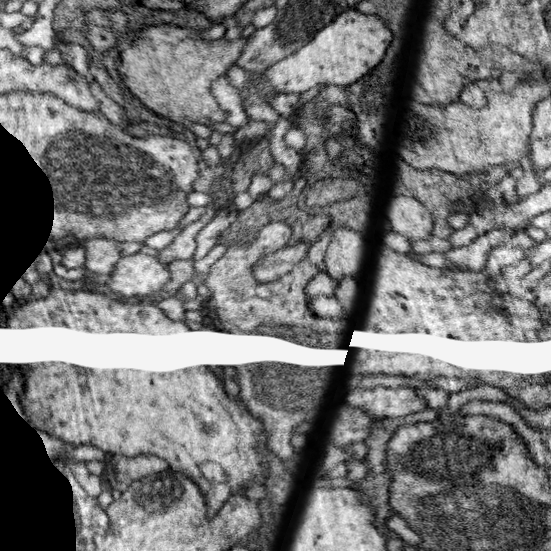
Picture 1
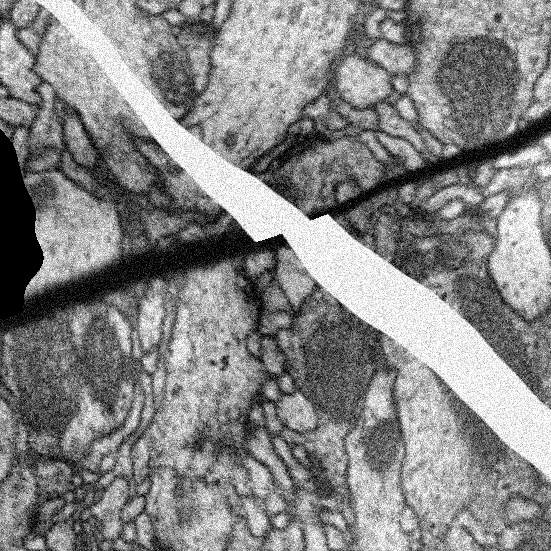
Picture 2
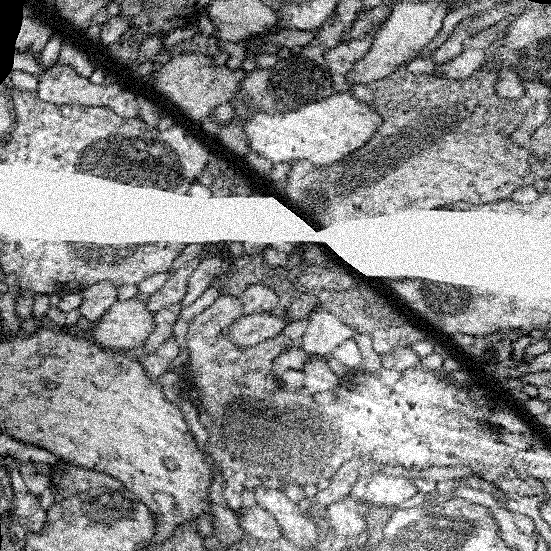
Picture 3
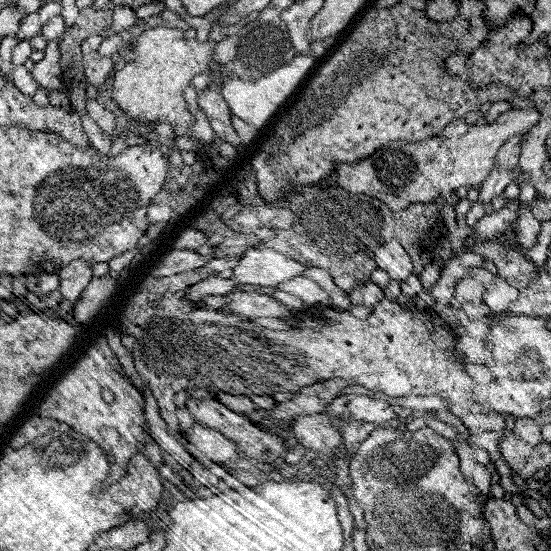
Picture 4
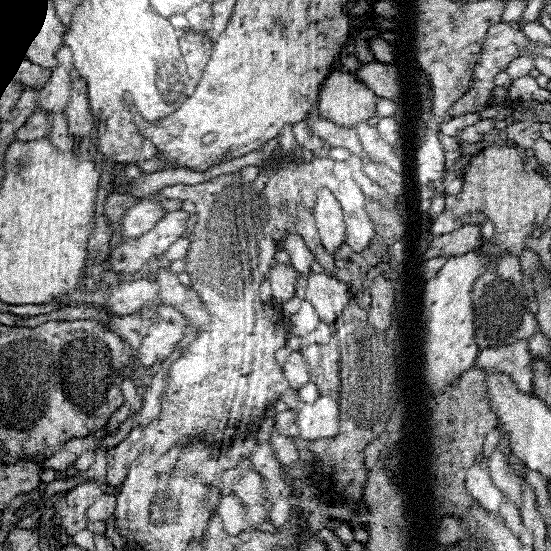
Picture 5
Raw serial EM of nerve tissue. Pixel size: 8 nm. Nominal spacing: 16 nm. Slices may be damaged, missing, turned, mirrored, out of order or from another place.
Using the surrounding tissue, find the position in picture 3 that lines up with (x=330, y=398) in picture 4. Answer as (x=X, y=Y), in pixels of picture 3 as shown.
(x=352, y=481)

